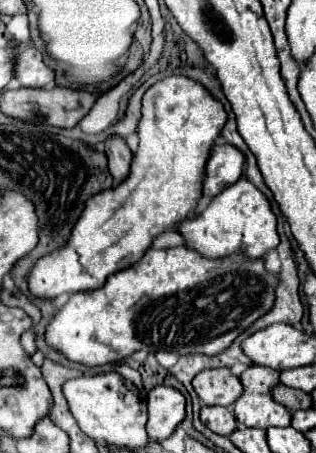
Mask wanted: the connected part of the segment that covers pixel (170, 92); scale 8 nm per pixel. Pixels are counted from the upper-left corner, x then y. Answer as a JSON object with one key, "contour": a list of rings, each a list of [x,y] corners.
{"contour":[[[167,76],[155,82],[143,96],[139,148],[133,154],[129,176],[85,202],[67,244],[39,258],[29,272],[29,292],[43,300],[65,292],[91,292],[101,288],[111,274],[137,264],[159,234],[175,230],[197,208],[203,196],[205,166],[225,124],[223,104],[201,82],[187,76]]]}

